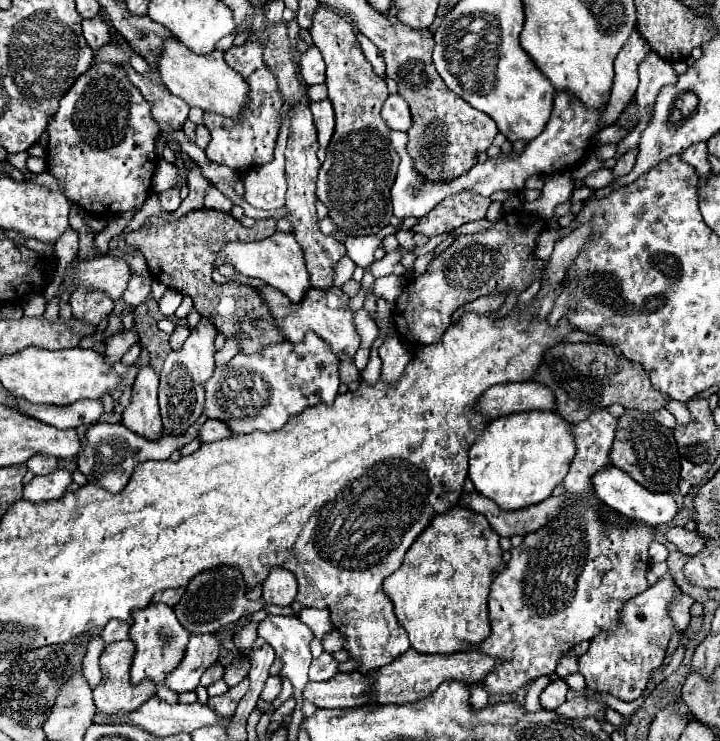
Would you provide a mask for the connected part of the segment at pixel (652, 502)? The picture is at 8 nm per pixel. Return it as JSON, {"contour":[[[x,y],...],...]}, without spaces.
{"contour":[[[609,466],[607,470],[601,470],[593,476],[593,490],[595,490],[597,498],[603,500],[603,504],[607,504],[609,508],[615,508],[615,512],[623,512],[623,516],[627,516],[629,520],[639,520],[639,522],[645,522],[653,528],[669,524],[677,514],[677,504],[671,494],[649,492],[615,466]]]}

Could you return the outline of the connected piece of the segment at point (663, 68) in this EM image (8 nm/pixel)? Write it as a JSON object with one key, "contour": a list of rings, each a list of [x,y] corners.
{"contour":[[[647,52],[643,62],[639,64],[639,88],[637,88],[637,122],[645,116],[651,120],[651,108],[655,98],[663,86],[673,86],[677,82],[677,72],[673,70],[671,62],[657,56],[657,52]]]}

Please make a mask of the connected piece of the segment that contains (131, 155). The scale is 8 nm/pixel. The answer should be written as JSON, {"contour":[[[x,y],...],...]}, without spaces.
{"contour":[[[93,64],[61,98],[47,132],[47,170],[73,204],[99,218],[109,218],[131,208],[141,208],[147,200],[159,162],[155,152],[159,124],[151,120],[147,100],[127,80],[123,68]]]}

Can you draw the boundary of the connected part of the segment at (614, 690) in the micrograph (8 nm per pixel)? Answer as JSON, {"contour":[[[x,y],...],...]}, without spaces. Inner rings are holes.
{"contour":[[[667,572],[657,584],[649,586],[643,594],[631,598],[623,606],[615,632],[599,632],[599,636],[591,640],[589,650],[579,658],[579,672],[589,688],[609,692],[623,702],[633,702],[643,694],[649,674],[663,664],[665,650],[673,634],[673,622],[667,608],[673,600],[675,588],[677,586]]]}

